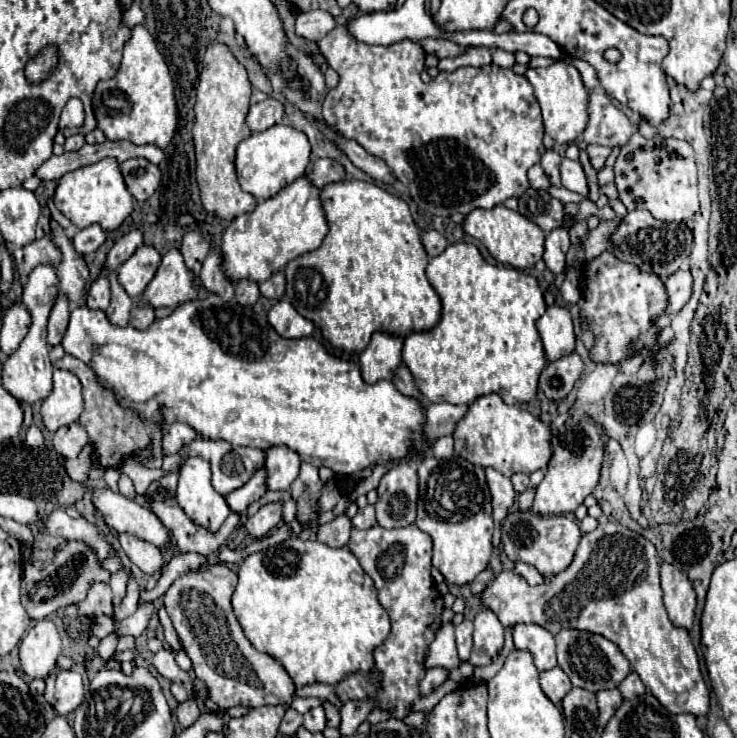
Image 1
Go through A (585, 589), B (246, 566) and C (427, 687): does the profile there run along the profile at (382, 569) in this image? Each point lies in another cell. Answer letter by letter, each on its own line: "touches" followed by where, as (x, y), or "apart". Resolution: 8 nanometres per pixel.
A: apart
B: touches (378, 601)
C: touches (418, 683)

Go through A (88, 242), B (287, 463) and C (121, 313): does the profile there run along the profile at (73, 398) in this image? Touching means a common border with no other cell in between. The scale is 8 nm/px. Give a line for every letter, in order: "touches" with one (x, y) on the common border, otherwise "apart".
A: apart
B: apart
C: apart

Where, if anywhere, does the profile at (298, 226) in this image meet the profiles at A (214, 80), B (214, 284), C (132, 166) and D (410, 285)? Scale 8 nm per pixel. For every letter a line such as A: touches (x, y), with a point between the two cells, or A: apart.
A: touches (244, 212)
B: touches (222, 269)
C: apart
D: touches (324, 236)

